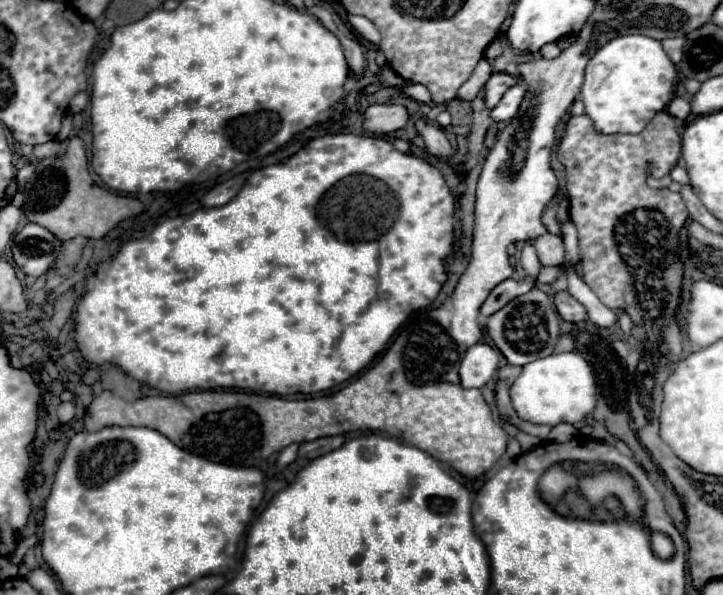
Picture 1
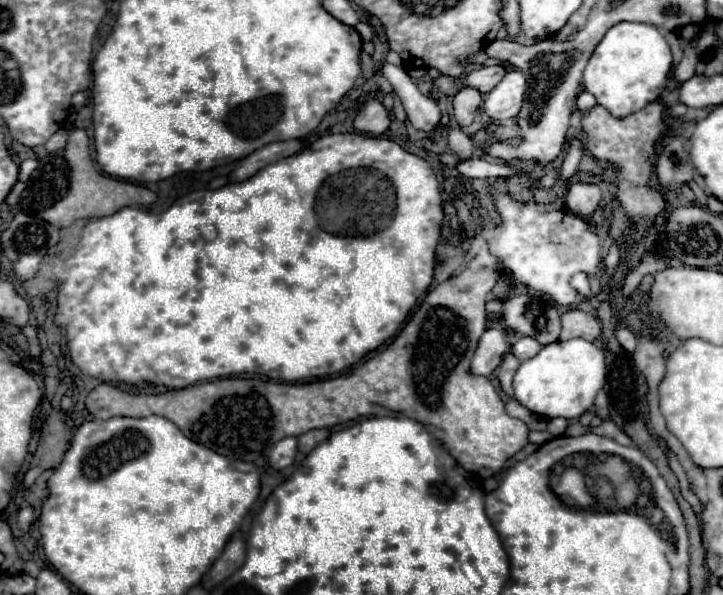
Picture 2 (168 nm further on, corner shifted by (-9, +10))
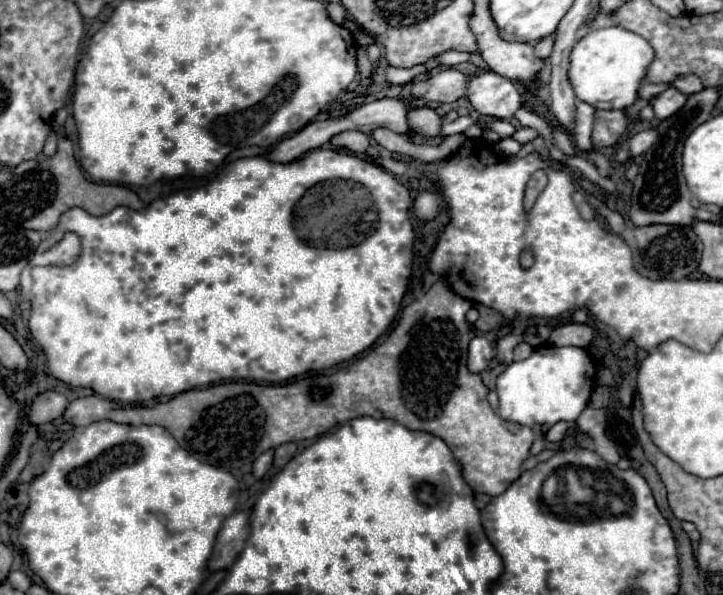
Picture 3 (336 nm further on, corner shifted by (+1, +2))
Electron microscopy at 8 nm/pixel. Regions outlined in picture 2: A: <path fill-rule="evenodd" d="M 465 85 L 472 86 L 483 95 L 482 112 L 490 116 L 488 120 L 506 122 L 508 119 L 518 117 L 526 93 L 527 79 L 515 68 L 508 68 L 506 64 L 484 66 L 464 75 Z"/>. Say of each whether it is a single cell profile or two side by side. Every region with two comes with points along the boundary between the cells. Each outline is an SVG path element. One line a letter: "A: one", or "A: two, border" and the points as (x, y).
A: two, border (508, 68), (498, 83), (483, 95)

